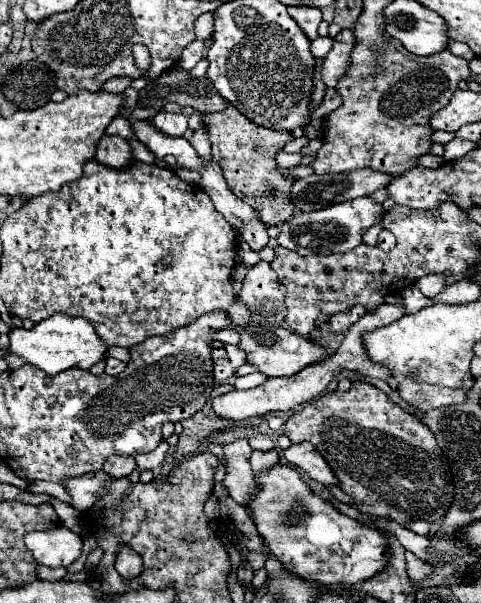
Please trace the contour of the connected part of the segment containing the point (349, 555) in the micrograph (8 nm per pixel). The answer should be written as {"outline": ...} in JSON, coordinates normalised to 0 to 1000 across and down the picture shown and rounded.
{"outline":[[[572,769],[555,783],[530,786],[530,799],[538,813],[514,829],[522,859],[559,915],[613,952],[692,972],[755,965],[800,942],[809,929],[800,889],[667,829],[613,776]]]}

